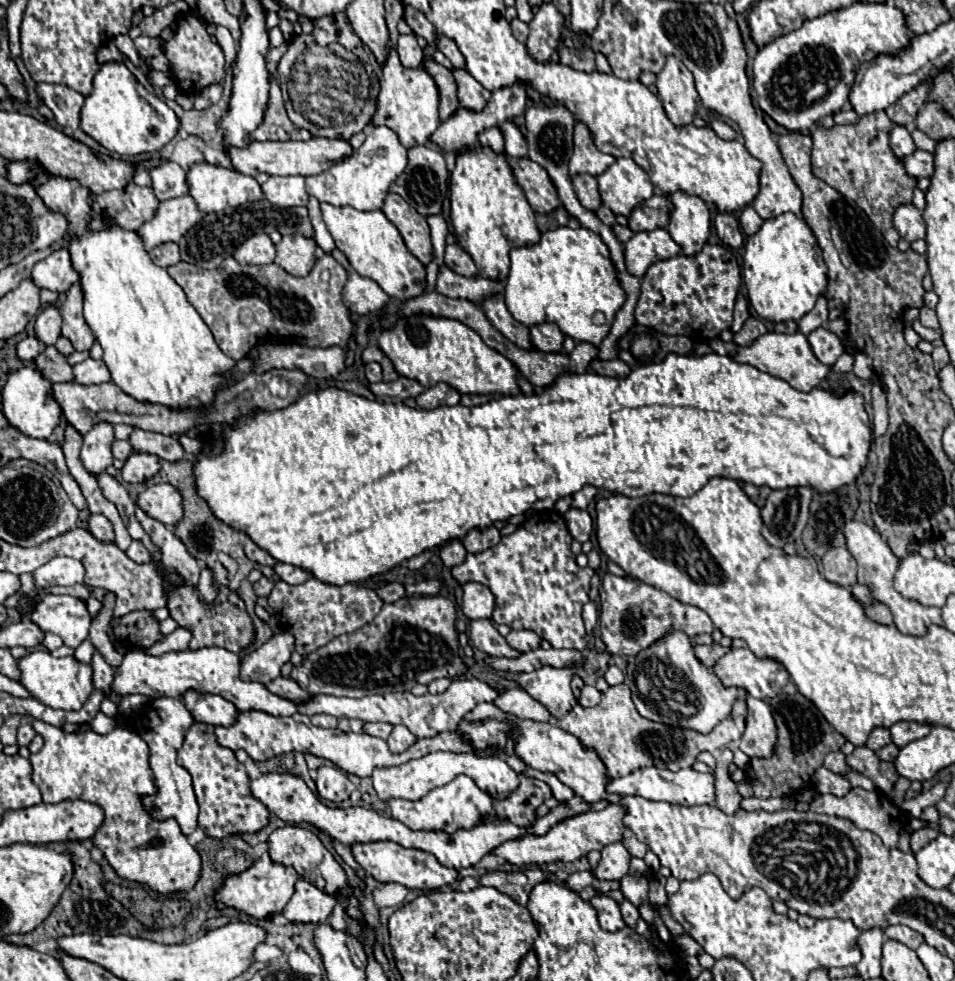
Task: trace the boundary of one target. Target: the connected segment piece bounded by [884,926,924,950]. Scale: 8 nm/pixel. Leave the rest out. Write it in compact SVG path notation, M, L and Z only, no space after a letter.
M888 926L888 928L884 928L884 934L892 940L898 940L898 942L906 944L912 950L916 950L924 942L924 938L908 926Z

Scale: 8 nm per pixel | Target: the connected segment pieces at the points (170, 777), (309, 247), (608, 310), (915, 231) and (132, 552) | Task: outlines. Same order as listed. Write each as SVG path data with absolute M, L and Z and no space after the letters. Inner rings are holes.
M176 698L152 700L152 708L144 710L144 714L140 714L136 720L136 732L150 746L150 764L152 764L154 780L158 786L158 794L152 798L144 798L144 806L152 812L154 818L160 818L160 820L174 818L186 836L196 828L198 804L196 804L196 796L194 796L192 780L188 772L176 762L176 750L182 746L184 734L188 732L192 724L194 724L192 714L186 710L184 702Z
M302 234L284 236L276 244L276 264L292 276L306 276L316 262L316 242Z
M560 226L554 230L548 230L542 234L540 242L528 248L514 248L510 252L510 274L506 280L504 296L508 310L516 320L520 320L524 326L534 326L542 322L556 322L558 328L570 336L574 342L588 342L592 346L600 346L602 340L608 336L610 326L614 322L616 312L622 308L626 302L626 292L622 284L618 282L618 274L614 268L614 262L608 254L608 246L602 242L602 238L588 230L588 228L568 228ZM594 312L604 312L606 314L606 324L596 326L592 322Z
M902 204L894 210L894 228L908 242L926 236L926 224L922 212L914 204Z
M132 540L132 544L130 544L130 548L126 550L126 554L128 554L128 558L134 560L136 564L148 564L148 562L150 562L148 550L146 550L140 542L136 542L136 540Z

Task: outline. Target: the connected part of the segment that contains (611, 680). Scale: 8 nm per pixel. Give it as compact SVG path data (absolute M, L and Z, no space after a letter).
M610 666L604 674L604 678L610 686L621 684L625 680L625 674L616 666Z

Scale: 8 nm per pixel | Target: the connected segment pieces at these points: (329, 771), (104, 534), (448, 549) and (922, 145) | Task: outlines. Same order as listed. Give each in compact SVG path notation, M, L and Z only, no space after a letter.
M336 766L318 768L316 788L318 788L318 794L330 802L344 802L356 790L356 786L348 780L348 776Z
M90 514L88 520L88 530L94 538L98 540L104 540L104 542L112 542L114 540L114 530L112 530L112 524L106 516L100 516L100 514Z
M452 540L452 544L446 544L440 550L440 558L442 558L444 566L448 566L448 568L460 566L466 560L466 548L462 546L460 540Z
M912 130L910 132L912 134L912 140L914 140L914 144L916 144L916 148L920 148L920 150L926 150L926 152L934 152L934 146L936 146L936 142L928 136L928 134L924 134L922 130Z

